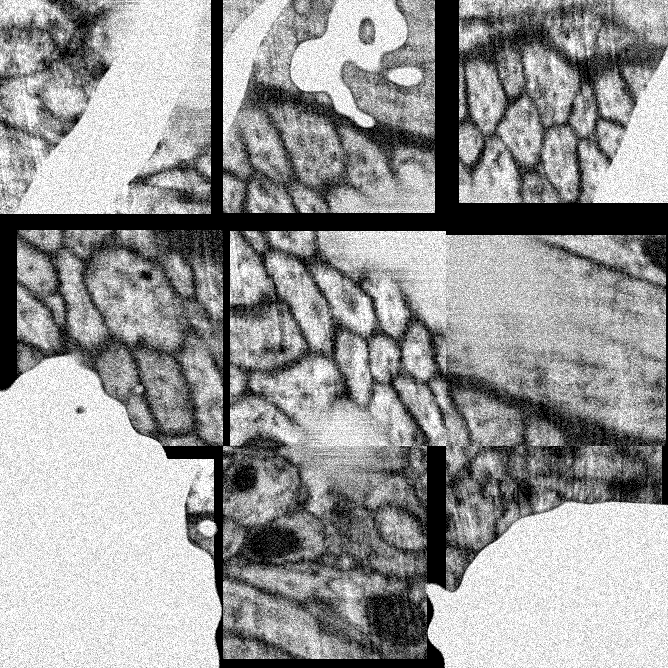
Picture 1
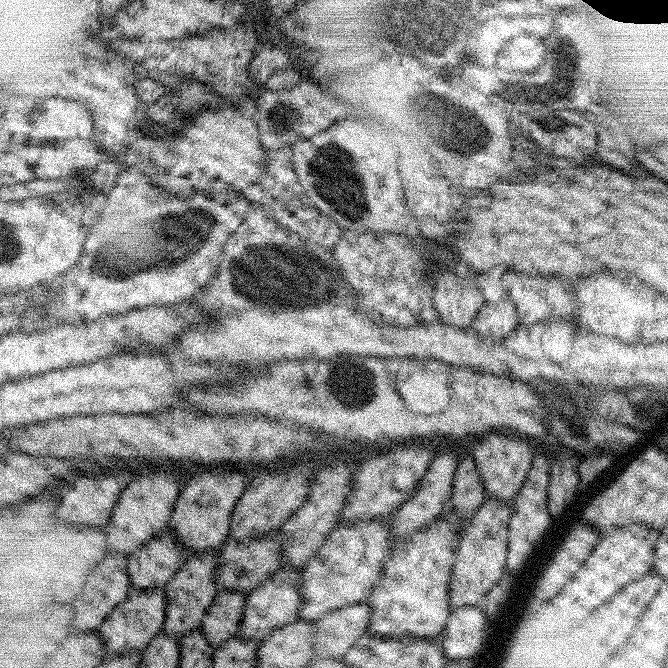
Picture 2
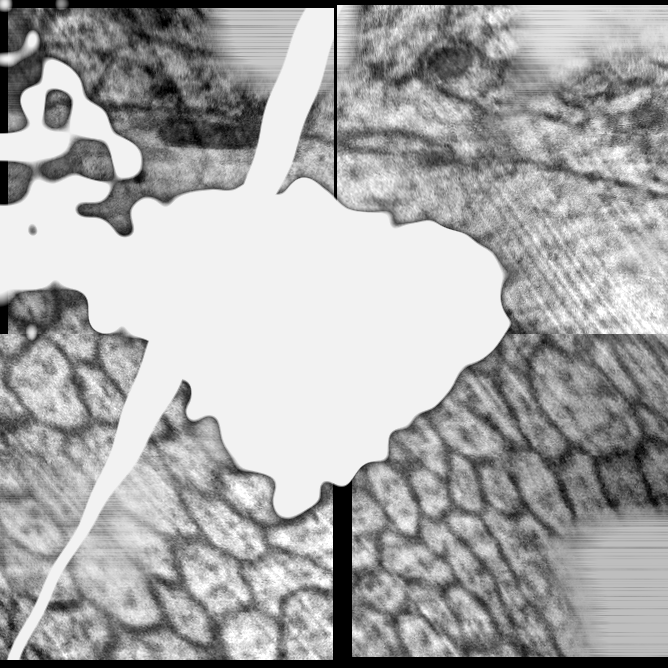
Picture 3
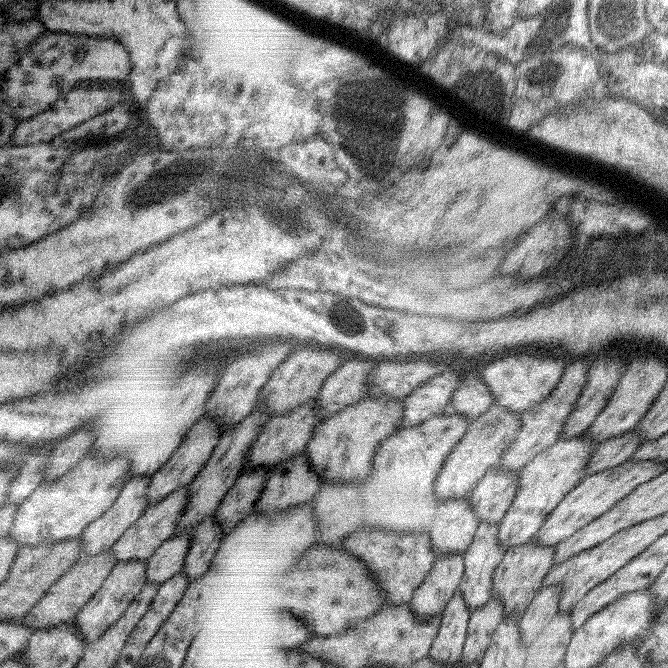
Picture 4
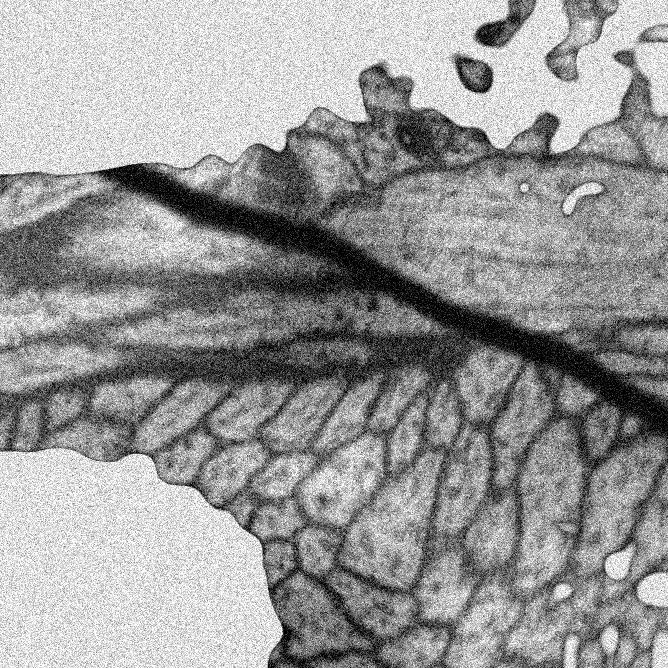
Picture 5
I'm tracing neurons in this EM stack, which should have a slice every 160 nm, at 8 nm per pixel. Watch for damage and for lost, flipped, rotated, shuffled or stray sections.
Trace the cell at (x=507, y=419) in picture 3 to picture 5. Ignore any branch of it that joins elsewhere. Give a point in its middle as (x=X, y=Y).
(x=174, y=468)

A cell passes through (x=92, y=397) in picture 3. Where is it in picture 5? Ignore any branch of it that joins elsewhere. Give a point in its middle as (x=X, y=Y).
(x=492, y=536)

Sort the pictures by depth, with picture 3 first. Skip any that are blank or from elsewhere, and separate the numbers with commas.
3, 1, 5, 4, 2

